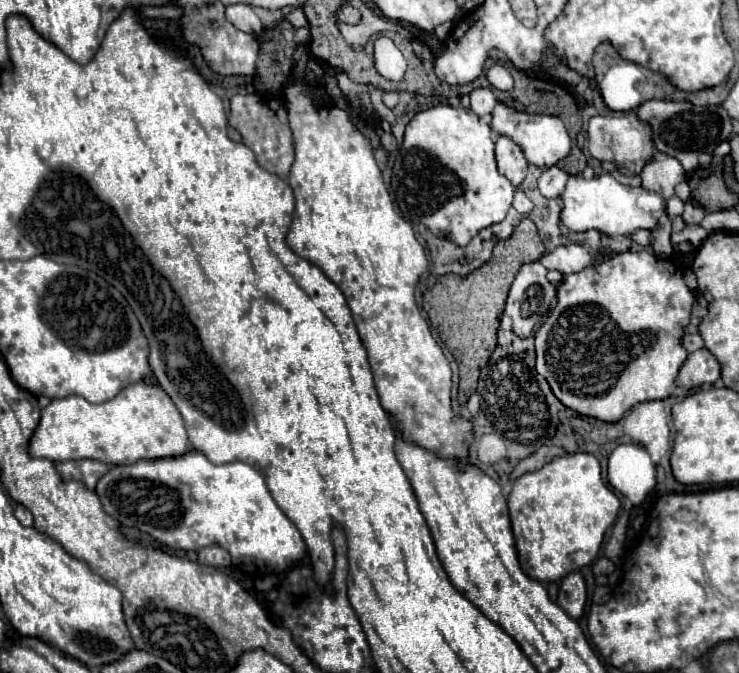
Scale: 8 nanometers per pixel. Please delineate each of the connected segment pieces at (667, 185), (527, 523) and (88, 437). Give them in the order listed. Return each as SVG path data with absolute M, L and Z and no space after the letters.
M654 154L654 160L642 170L642 188L660 194L664 200L674 196L674 186L686 180L682 164L666 154Z
M566 454L512 484L508 496L512 532L524 572L538 582L556 582L594 562L604 532L618 516L620 500L604 484L600 462L592 454Z
M136 382L104 404L90 404L82 396L50 400L30 438L28 454L50 462L92 458L116 466L132 464L142 458L180 456L188 448L190 442L184 420L170 396L156 384Z

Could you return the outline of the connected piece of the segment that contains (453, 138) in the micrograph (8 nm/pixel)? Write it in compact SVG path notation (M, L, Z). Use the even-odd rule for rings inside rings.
M444 104L418 112L406 126L404 144L396 156L392 172L392 190L402 216L414 224L422 222L434 236L448 238L458 246L466 246L482 228L502 222L512 206L514 186L508 178L498 174L492 130L490 126L480 124L478 116L464 108Z

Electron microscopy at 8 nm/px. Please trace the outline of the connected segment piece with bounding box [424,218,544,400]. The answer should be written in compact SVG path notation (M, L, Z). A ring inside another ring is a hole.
M524 218L514 230L522 230L522 234L514 232L508 240L500 240L494 246L492 258L484 266L476 268L466 278L456 274L440 276L434 288L430 288L424 294L424 302L426 302L424 310L428 312L432 326L440 334L440 340L448 346L448 350L458 362L462 400L466 400L470 394L476 392L480 368L488 362L492 350L496 348L496 332L498 332L500 316L504 312L506 296L514 276L518 274L522 264L540 260L544 256L544 244L530 218ZM520 240L522 240L522 248L520 248ZM520 250L522 250L522 258L520 258Z

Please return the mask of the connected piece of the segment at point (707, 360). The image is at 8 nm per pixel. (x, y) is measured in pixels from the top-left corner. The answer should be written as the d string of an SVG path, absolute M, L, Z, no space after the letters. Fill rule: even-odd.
M702 348L688 354L686 362L678 372L676 384L684 388L698 388L702 384L714 384L718 378L720 378L718 360L706 348Z

